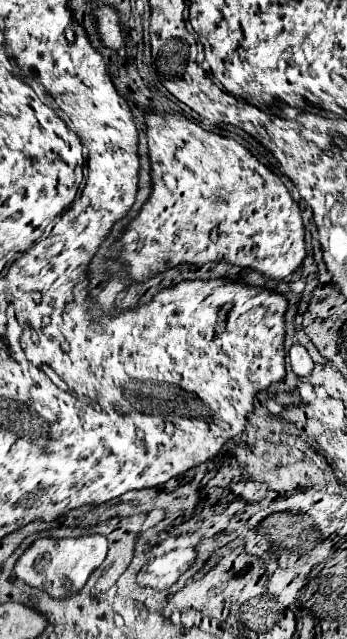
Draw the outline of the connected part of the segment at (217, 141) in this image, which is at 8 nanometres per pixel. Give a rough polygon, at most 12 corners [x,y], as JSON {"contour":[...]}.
{"contour":[[147,114],[131,280],[227,260],[275,280],[301,212],[235,140]]}

